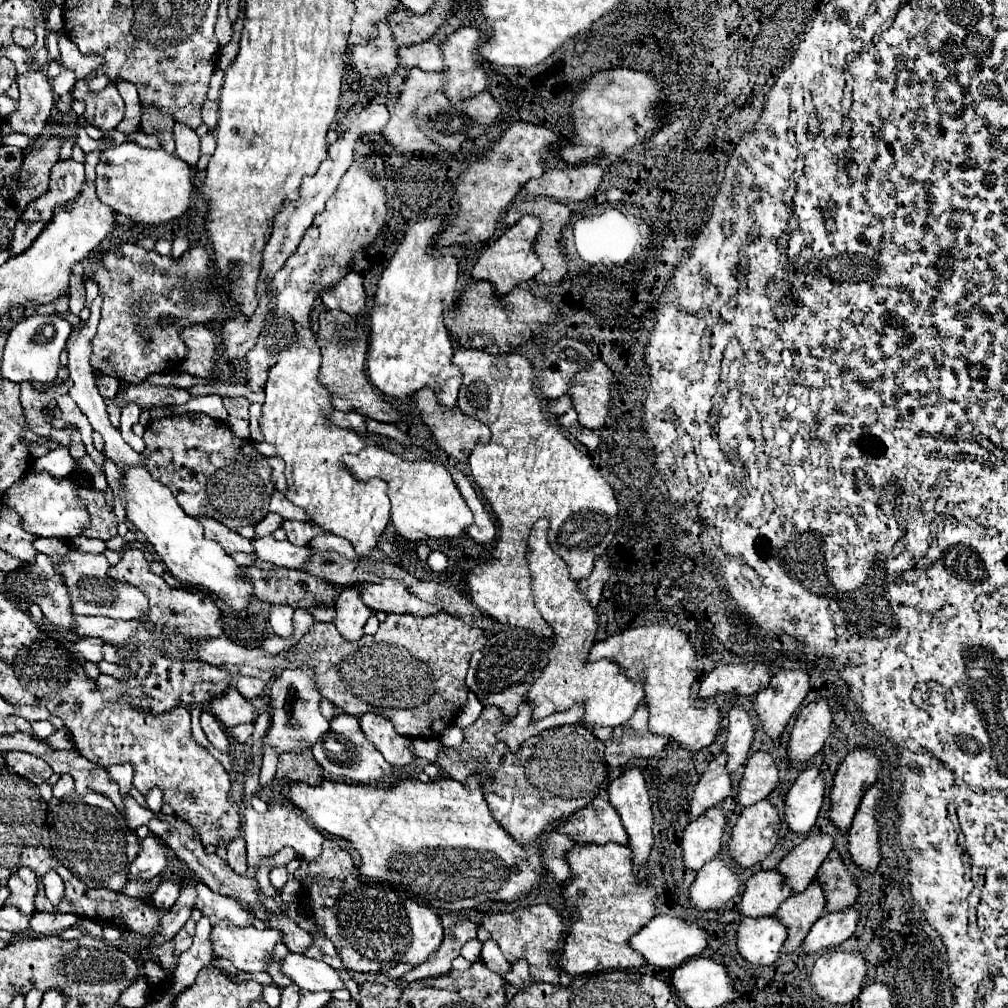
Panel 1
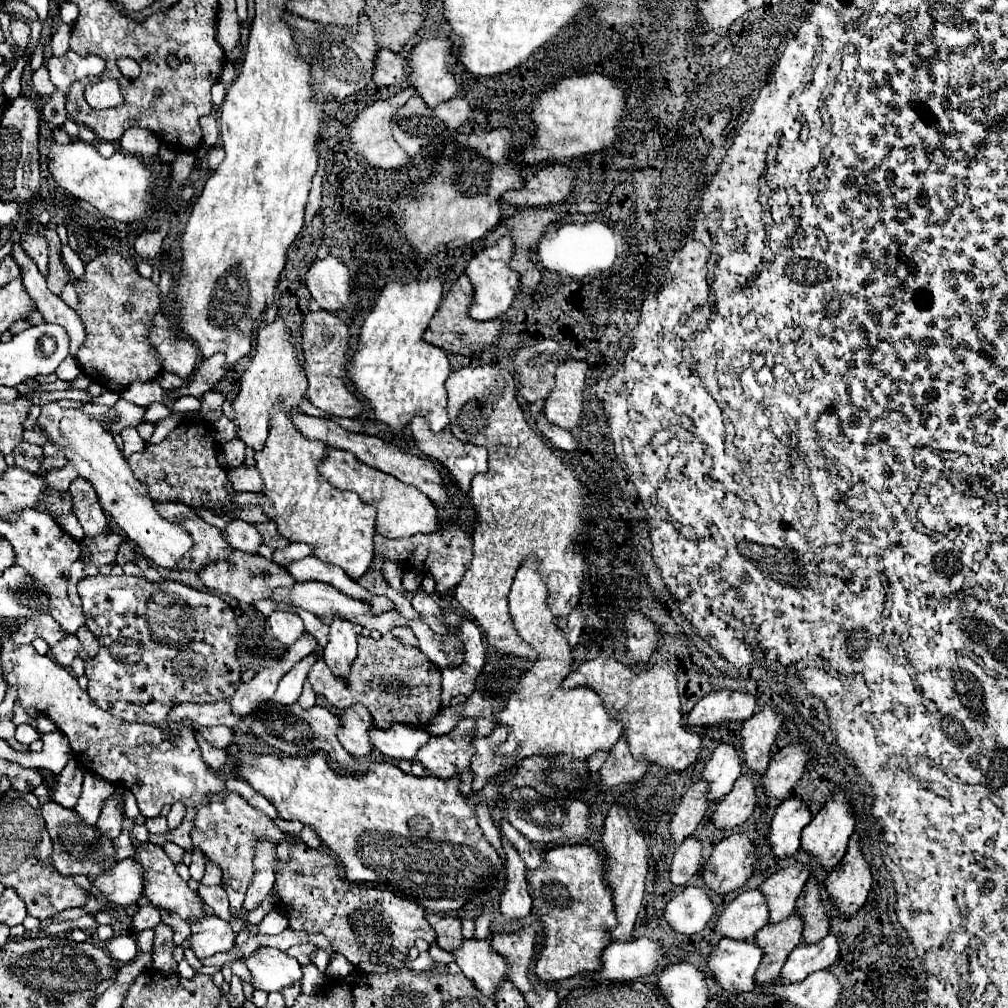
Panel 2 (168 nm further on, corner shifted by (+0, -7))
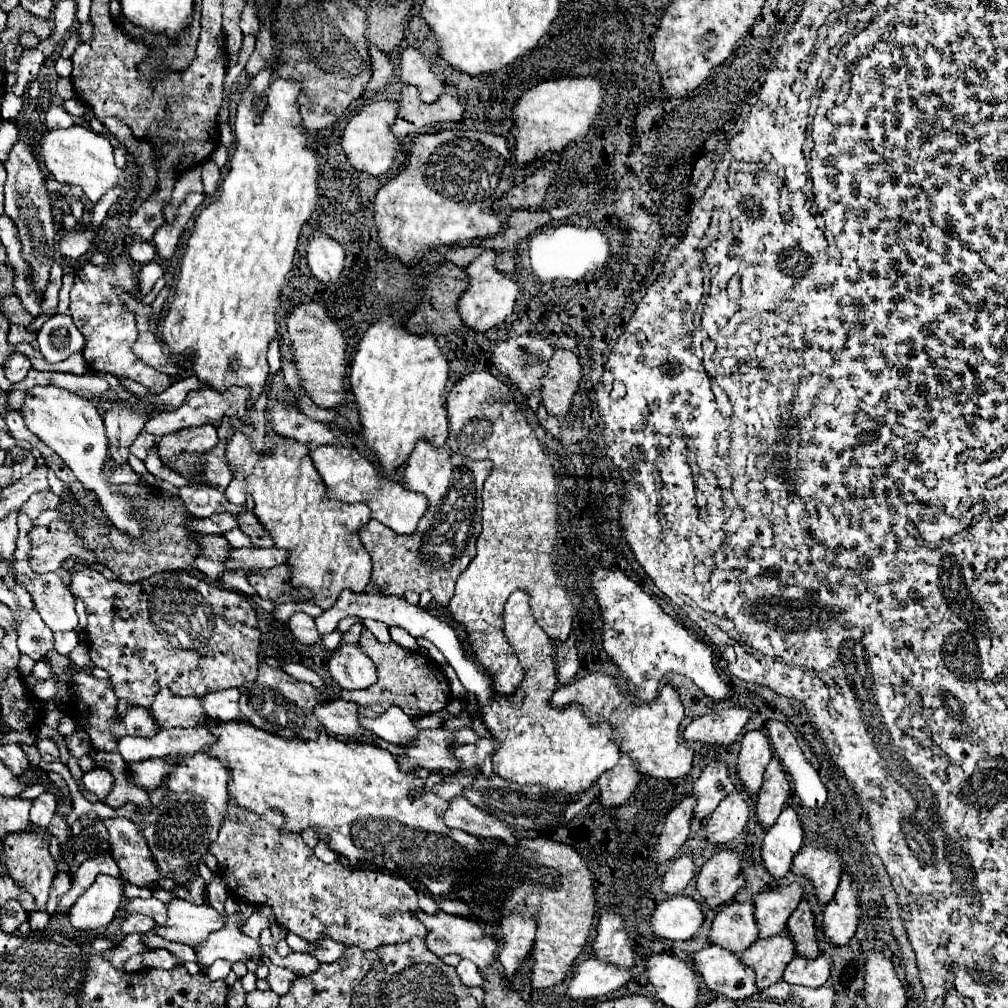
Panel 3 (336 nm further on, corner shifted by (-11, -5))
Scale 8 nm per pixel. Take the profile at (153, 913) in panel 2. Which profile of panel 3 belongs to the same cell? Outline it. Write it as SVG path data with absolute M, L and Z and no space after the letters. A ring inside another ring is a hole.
M131 915L123 921L121 925L121 933L129 935L129 933L147 933L155 927L155 919L149 915Z

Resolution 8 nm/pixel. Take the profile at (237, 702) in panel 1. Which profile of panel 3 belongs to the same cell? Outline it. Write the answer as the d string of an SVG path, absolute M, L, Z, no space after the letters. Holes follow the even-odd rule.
M169 689L157 693L149 711L159 727L201 727L209 721L199 697L173 697Z

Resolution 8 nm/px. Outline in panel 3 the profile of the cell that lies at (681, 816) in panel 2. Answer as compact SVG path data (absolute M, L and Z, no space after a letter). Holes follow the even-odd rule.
M689 795L677 807L671 809L671 813L667 815L665 827L659 835L659 845L655 847L651 855L655 863L665 863L673 859L673 855L681 849L681 845L685 843L691 831L691 819L693 819L695 805L697 805L697 797Z

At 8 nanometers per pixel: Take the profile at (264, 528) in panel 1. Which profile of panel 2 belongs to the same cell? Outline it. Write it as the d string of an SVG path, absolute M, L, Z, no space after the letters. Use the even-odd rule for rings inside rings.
M232 519L222 533L226 535L226 541L232 547L246 551L246 553L252 553L252 555L256 555L256 547L262 543L258 529L252 523L246 523L240 519Z

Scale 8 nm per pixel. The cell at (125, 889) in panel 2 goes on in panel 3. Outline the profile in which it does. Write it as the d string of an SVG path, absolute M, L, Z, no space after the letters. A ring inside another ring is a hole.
M97 875L95 883L77 899L69 909L69 919L75 929L101 929L113 917L115 911L123 905L125 887L123 877Z

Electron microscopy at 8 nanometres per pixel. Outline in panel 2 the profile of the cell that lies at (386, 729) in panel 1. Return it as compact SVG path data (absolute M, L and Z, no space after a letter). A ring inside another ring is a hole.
M350 705L350 709L338 713L340 729L338 741L354 757L368 757L374 749L368 739L368 729L374 725L364 705Z

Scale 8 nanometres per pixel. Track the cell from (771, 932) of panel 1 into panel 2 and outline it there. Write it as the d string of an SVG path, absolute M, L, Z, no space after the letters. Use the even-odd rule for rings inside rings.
M720 939L708 957L708 969L716 985L732 995L754 989L754 973L762 961L762 951L748 941Z

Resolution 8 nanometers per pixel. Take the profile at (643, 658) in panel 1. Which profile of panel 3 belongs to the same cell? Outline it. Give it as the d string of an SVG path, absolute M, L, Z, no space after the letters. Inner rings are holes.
M593 671L581 679L575 679L573 683L557 687L551 697L551 705L563 709L567 703L581 705L585 713L589 713L591 721L599 721L597 717L609 717L609 723L613 725L613 729L617 729L623 753L627 753L635 763L639 763L639 771L643 775L679 779L691 771L695 751L685 745L685 739L679 733L679 725L685 719L685 711L673 685L665 685L651 703L639 705L637 697L623 693L615 677L601 671Z

